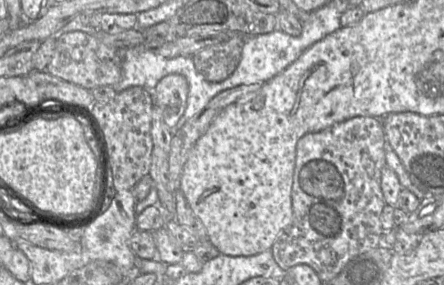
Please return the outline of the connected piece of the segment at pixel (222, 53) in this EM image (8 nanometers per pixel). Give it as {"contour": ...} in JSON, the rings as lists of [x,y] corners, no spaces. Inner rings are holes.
{"contour":[[[235,35],[229,41],[212,45],[195,53],[197,71],[209,82],[227,79],[237,68],[245,43],[245,36]]]}

